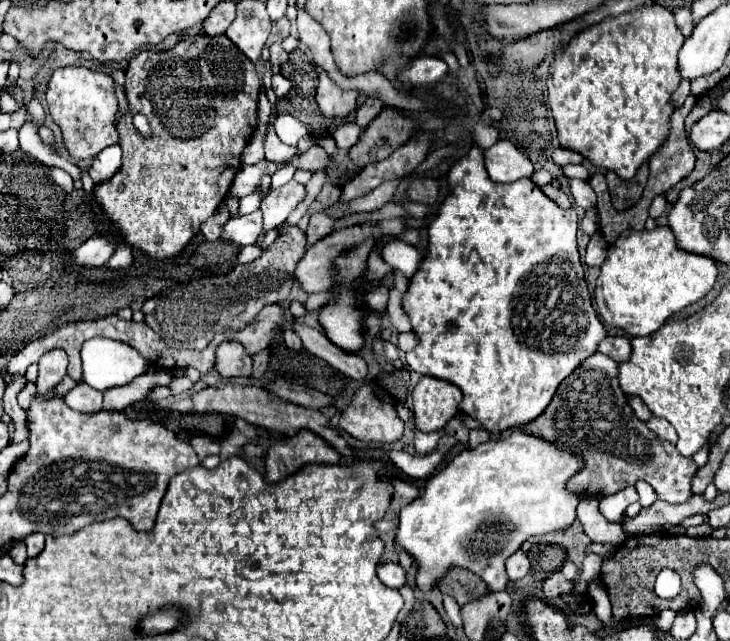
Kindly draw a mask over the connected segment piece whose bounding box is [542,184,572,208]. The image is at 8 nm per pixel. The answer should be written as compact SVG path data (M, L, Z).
M546 184L546 186L542 186L542 192L550 198L550 200L554 200L560 208L570 208L572 206L572 202L570 202L570 198L560 190L560 188L556 188L556 186L552 186L552 184Z

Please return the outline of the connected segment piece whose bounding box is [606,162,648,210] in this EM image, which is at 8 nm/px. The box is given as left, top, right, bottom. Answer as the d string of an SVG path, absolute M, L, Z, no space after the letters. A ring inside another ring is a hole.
M644 162L636 176L632 180L620 180L614 172L606 172L606 180L608 180L608 188L610 188L610 196L612 196L612 204L616 210L626 210L630 206L634 206L640 196L642 190L646 186L648 180L648 162Z

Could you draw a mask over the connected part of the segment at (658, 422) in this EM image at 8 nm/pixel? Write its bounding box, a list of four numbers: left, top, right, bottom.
[646,416,678,444]

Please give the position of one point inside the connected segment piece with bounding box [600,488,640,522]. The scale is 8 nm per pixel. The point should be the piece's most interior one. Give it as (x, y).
(612, 507)

